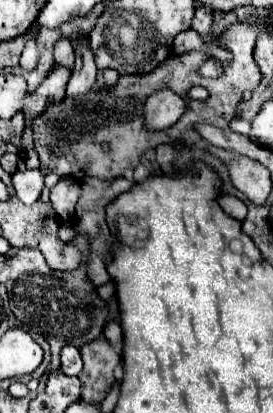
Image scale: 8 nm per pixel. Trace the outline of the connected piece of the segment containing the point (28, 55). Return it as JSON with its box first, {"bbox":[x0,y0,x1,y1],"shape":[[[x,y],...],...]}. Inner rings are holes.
{"bbox":[19,36,39,72],"shape":[[[31,36],[25,40],[25,48],[23,48],[23,54],[21,54],[21,60],[19,60],[19,66],[21,70],[25,72],[31,72],[35,70],[39,62],[39,48],[37,48],[37,36]]]}

